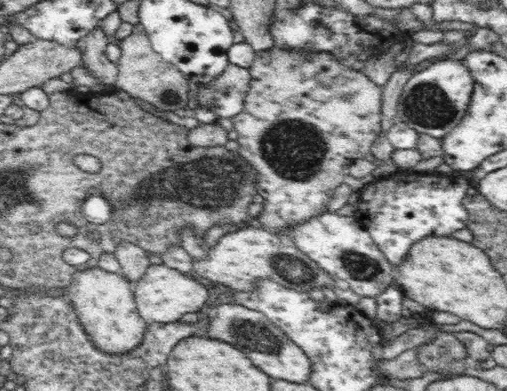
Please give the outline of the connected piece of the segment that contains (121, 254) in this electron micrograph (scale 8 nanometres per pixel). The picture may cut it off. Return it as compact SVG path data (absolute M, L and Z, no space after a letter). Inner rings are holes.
M120 242L116 247L115 256L119 262L119 274L132 284L143 278L150 266L145 251L135 243Z

